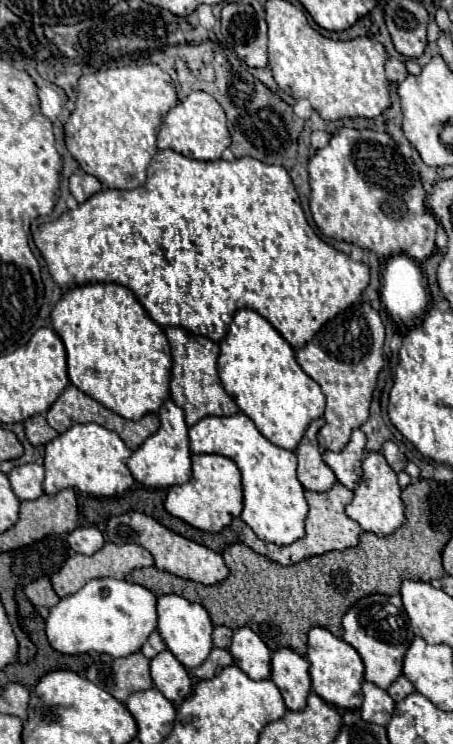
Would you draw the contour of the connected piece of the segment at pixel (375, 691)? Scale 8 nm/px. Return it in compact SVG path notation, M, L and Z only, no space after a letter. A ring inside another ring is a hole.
M363 682L361 690L363 690L363 704L359 708L361 718L365 722L387 726L395 708L395 702L391 700L391 696L371 682Z

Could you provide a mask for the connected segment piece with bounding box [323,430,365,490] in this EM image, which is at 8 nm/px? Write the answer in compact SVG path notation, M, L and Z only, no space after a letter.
M353 430L351 440L341 452L323 452L325 464L335 472L337 480L353 490L361 482L361 460L365 454L365 434L361 430Z

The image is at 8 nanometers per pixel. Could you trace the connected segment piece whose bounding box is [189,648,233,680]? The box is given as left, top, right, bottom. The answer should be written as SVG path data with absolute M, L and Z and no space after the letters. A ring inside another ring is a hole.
M213 648L211 654L209 654L209 658L207 658L201 666L191 668L189 672L191 672L191 676L195 676L195 678L199 678L199 680L205 680L205 678L213 678L219 670L223 670L223 668L229 666L229 664L233 664L233 658L231 658L229 650Z

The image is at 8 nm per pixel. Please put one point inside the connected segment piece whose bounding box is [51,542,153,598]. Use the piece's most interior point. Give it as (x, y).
(117, 560)

